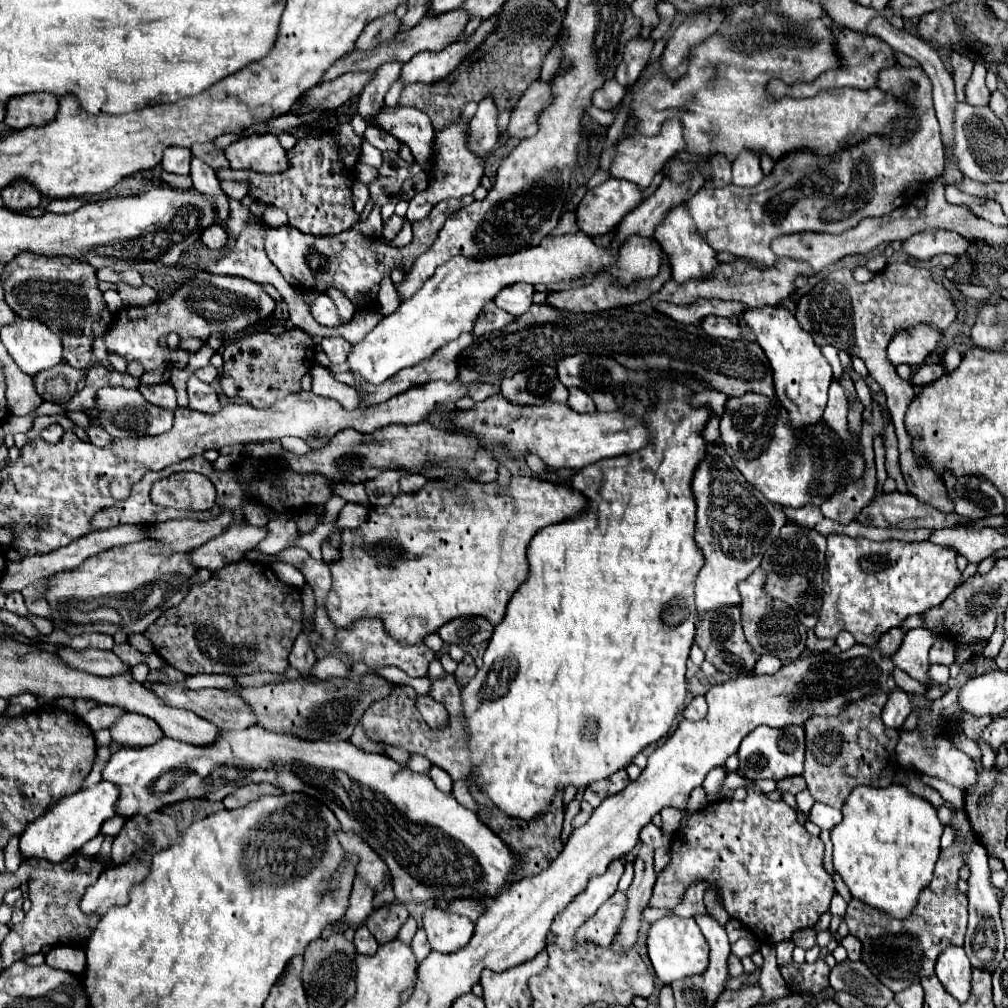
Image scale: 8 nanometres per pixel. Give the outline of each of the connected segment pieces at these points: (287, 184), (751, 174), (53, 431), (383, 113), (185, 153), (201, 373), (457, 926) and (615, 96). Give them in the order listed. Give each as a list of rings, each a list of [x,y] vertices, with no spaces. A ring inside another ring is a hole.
[[[341,123],[323,135],[307,135],[287,151],[287,171],[277,175],[261,175],[255,171],[219,171],[219,179],[247,183],[247,195],[265,205],[279,207],[287,213],[289,225],[311,235],[335,235],[351,229],[359,221],[353,209],[351,189],[357,181],[357,163],[363,137],[355,135],[349,123]]]
[[[743,151],[733,163],[733,183],[739,187],[757,185],[763,179],[759,157],[751,151]]]
[[[49,425],[47,429],[41,431],[41,437],[43,437],[45,441],[49,441],[49,443],[55,443],[55,441],[59,441],[59,437],[61,437],[63,433],[65,433],[65,431],[63,431],[61,425]]]
[[[383,105],[373,117],[373,125],[405,143],[411,149],[415,161],[429,173],[429,157],[433,153],[433,125],[423,111],[401,105]]]
[[[169,147],[163,153],[163,161],[161,167],[167,173],[175,173],[175,175],[187,175],[189,173],[189,163],[191,163],[191,151],[183,149],[183,147]]]
[[[207,365],[207,367],[197,369],[195,375],[197,375],[201,381],[205,381],[205,383],[217,383],[217,379],[219,379],[219,373],[215,371],[213,365]]]
[[[427,909],[423,913],[423,929],[433,951],[453,953],[465,947],[473,935],[473,921],[461,915],[443,913],[439,909]]]
[[[611,79],[611,81],[607,81],[607,85],[603,85],[603,89],[595,91],[593,105],[599,109],[605,109],[605,111],[611,111],[621,103],[623,95],[625,95],[625,87],[619,85],[615,79]]]

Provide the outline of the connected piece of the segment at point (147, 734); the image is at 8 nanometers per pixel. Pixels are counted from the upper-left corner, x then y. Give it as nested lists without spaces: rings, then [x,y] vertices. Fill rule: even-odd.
[[[125,713],[111,727],[111,737],[123,747],[149,747],[155,745],[163,735],[159,725],[145,715]]]

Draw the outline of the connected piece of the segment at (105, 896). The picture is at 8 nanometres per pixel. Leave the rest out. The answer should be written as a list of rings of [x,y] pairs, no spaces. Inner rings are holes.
[[[133,861],[131,865],[105,869],[97,883],[87,889],[79,907],[85,915],[105,915],[115,905],[125,905],[129,901],[129,889],[143,881],[149,873],[149,865]]]

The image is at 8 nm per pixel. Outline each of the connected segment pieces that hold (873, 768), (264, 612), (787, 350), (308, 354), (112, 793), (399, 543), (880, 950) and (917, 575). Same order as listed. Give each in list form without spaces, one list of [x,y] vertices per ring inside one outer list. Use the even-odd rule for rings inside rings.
[[[875,693],[871,697],[853,701],[835,717],[815,715],[805,723],[805,781],[811,781],[809,793],[815,801],[841,809],[843,801],[857,785],[889,787],[893,783],[893,775],[897,773],[895,745],[899,741],[899,731],[887,729],[881,721],[881,709],[885,701],[887,693]]]
[[[243,559],[243,561],[235,561],[235,563],[225,565],[223,569],[215,571],[215,573],[211,575],[211,579],[209,579],[209,581],[205,581],[205,583],[201,583],[201,585],[193,585],[193,587],[189,589],[189,595],[187,595],[187,597],[185,597],[177,607],[167,609],[167,613],[163,613],[163,615],[153,623],[153,625],[149,625],[149,627],[147,627],[145,635],[147,635],[147,637],[149,637],[149,641],[153,643],[155,653],[157,653],[163,661],[167,661],[169,665],[173,665],[175,669],[183,671],[185,675],[197,675],[197,673],[215,673],[215,675],[277,673],[277,675],[283,675],[283,673],[289,669],[289,661],[287,661],[287,657],[289,657],[289,653],[291,653],[291,647],[293,647],[293,643],[295,643],[297,635],[301,633],[301,617],[303,617],[303,613],[301,613],[301,611],[303,611],[303,609],[301,609],[299,589],[297,589],[297,587],[291,587],[291,585],[283,583],[283,581],[273,573],[273,569],[271,569],[267,563]]]
[[[781,305],[747,309],[743,313],[743,321],[755,333],[757,343],[761,345],[769,359],[775,395],[791,417],[793,433],[803,433],[809,425],[817,425],[827,405],[827,387],[831,385],[833,373],[821,349],[813,343],[811,333],[803,331],[795,321],[793,313],[789,313]]]
[[[293,329],[285,335],[255,333],[237,343],[225,345],[223,359],[225,359],[221,371],[223,395],[265,409],[271,407],[275,401],[301,391],[299,381],[315,363],[315,341],[301,329]]]
[[[99,781],[93,787],[85,791],[77,791],[65,799],[61,799],[55,807],[51,807],[39,821],[33,821],[27,825],[27,829],[21,835],[19,849],[21,855],[25,857],[35,857],[35,859],[45,859],[45,861],[65,861],[71,857],[71,853],[79,851],[83,843],[93,839],[99,833],[99,827],[103,821],[111,819],[115,815],[115,801],[117,801],[117,787],[109,781]]]
[[[513,475],[511,485],[509,487],[501,487],[499,483],[487,483],[487,485],[479,485],[479,483],[471,483],[465,479],[455,479],[455,477],[443,477],[443,479],[431,479],[427,481],[417,493],[399,493],[395,497],[395,501],[387,507],[371,507],[369,509],[369,517],[365,523],[361,523],[355,529],[343,529],[341,531],[341,557],[331,563],[331,577],[333,577],[333,585],[331,591],[327,595],[325,601],[325,609],[327,615],[331,617],[333,625],[337,629],[349,627],[355,621],[363,619],[363,617],[373,617],[373,619],[381,619],[383,629],[387,629],[387,635],[393,637],[395,641],[399,641],[401,645],[417,645],[421,643],[427,635],[437,633],[437,629],[441,625],[445,625],[447,621],[455,619],[455,617],[463,617],[463,615],[481,615],[487,617],[487,621],[491,621],[493,625],[497,625],[503,615],[505,615],[505,607],[511,599],[511,595],[517,591],[517,587],[527,579],[527,557],[525,557],[525,549],[531,541],[531,537],[547,525],[565,521],[569,517],[573,517],[575,513],[579,513],[585,507],[585,499],[573,491],[571,487],[563,487],[563,485],[553,485],[549,481],[543,479],[535,479],[535,477],[521,477],[521,475]]]
[[[955,813],[951,827],[957,831],[955,841],[951,847],[941,849],[939,861],[933,871],[933,881],[921,891],[919,901],[913,913],[907,915],[907,919],[893,919],[887,913],[865,905],[859,899],[849,901],[845,919],[849,925],[849,933],[863,943],[861,961],[893,993],[899,993],[913,983],[919,983],[923,977],[931,977],[937,955],[951,945],[963,945],[967,929],[967,897],[959,891],[957,881],[959,869],[963,867],[963,853],[967,853],[967,845],[971,845],[971,841],[977,841],[977,837],[965,813]]]
[[[847,535],[827,537],[827,583],[815,635],[819,639],[837,639],[845,629],[857,643],[875,645],[883,633],[899,627],[909,615],[939,607],[957,587],[961,573],[955,565],[957,551],[939,547],[931,541],[871,541]]]

